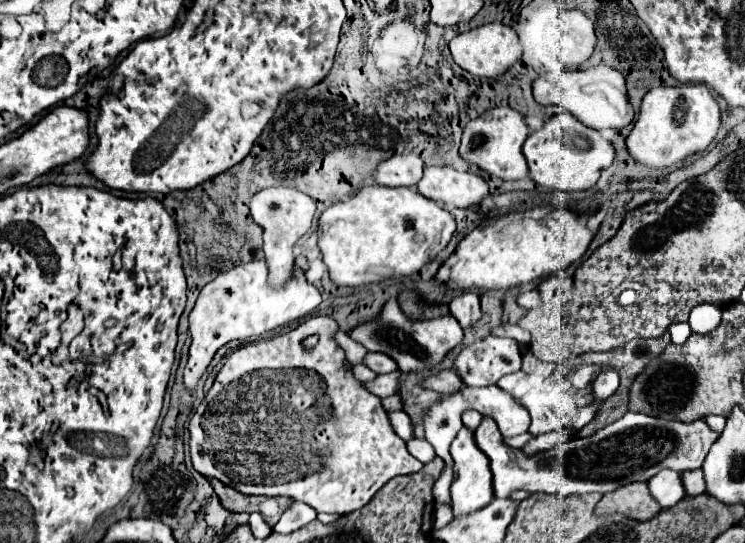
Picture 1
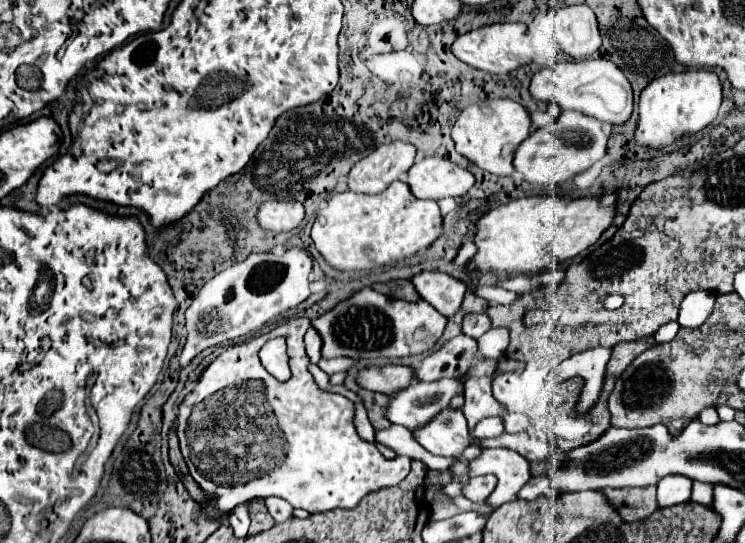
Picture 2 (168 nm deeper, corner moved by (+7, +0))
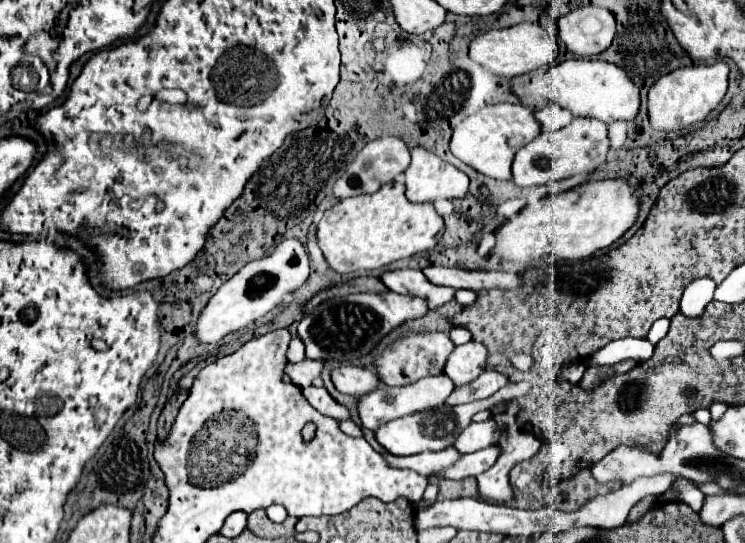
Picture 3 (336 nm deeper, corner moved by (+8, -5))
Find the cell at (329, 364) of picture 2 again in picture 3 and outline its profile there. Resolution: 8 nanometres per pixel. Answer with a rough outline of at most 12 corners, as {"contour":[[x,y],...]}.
{"contour":[[304,360],[286,366],[286,374],[300,388],[322,374],[324,362]]}

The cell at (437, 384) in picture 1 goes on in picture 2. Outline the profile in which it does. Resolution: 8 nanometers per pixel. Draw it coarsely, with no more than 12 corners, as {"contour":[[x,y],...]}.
{"contour":[[371,365],[357,385],[397,393],[413,381],[411,367]]}

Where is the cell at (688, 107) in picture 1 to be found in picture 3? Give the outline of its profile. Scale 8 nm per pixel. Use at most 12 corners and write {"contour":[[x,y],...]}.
{"contour":[[728,64],[674,70],[648,92],[658,132],[690,128],[724,100]]}

